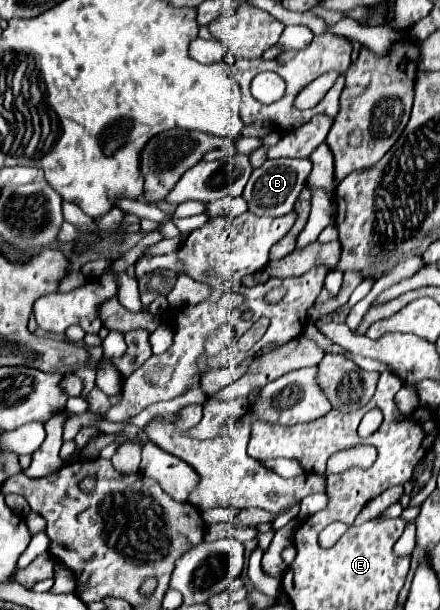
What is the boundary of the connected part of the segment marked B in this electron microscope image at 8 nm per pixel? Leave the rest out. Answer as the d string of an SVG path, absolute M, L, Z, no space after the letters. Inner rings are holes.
M274 159L274 161L266 161L260 169L252 171L252 177L250 177L248 185L244 187L242 197L246 199L248 209L254 215L270 215L270 217L286 215L294 209L296 197L304 189L304 181L306 181L310 171L312 171L310 159Z

